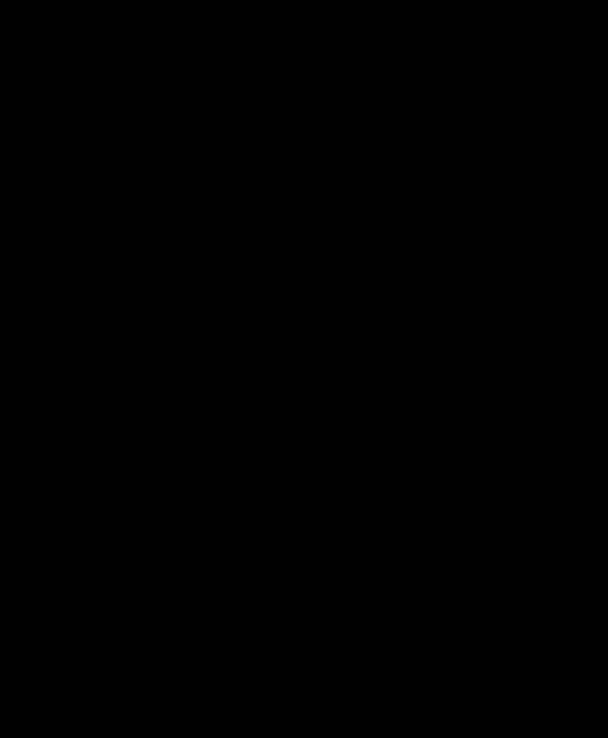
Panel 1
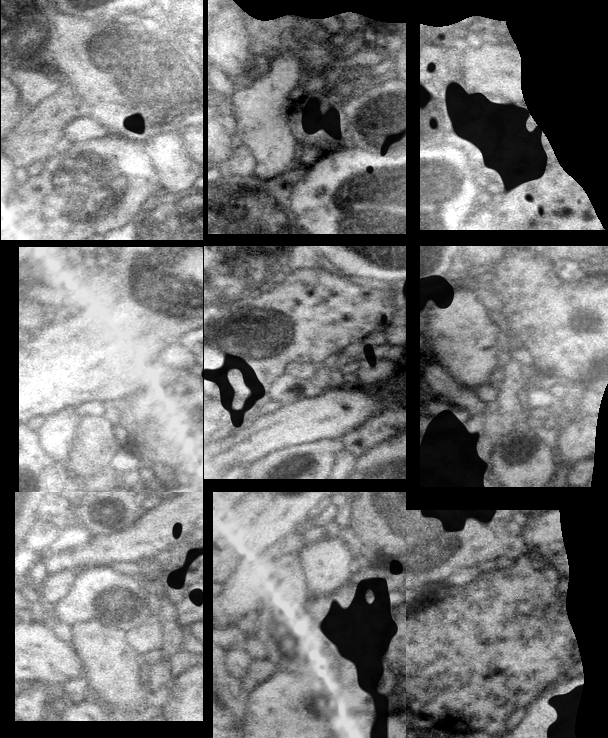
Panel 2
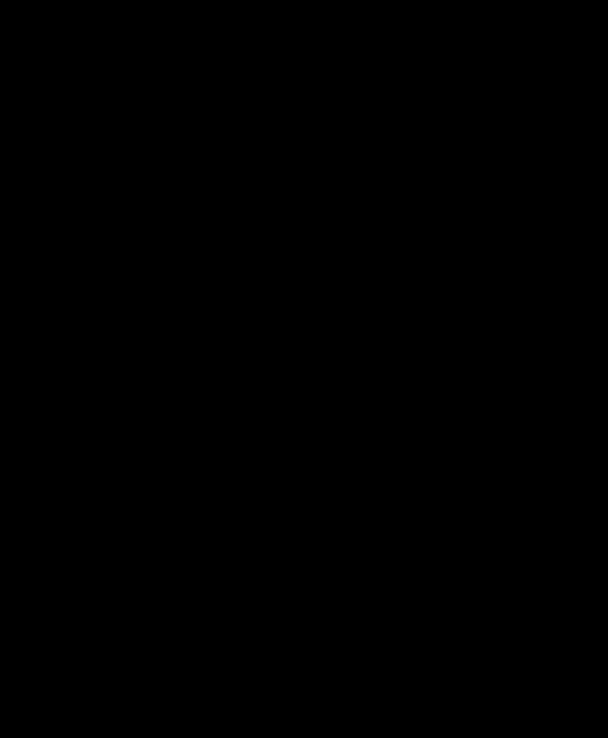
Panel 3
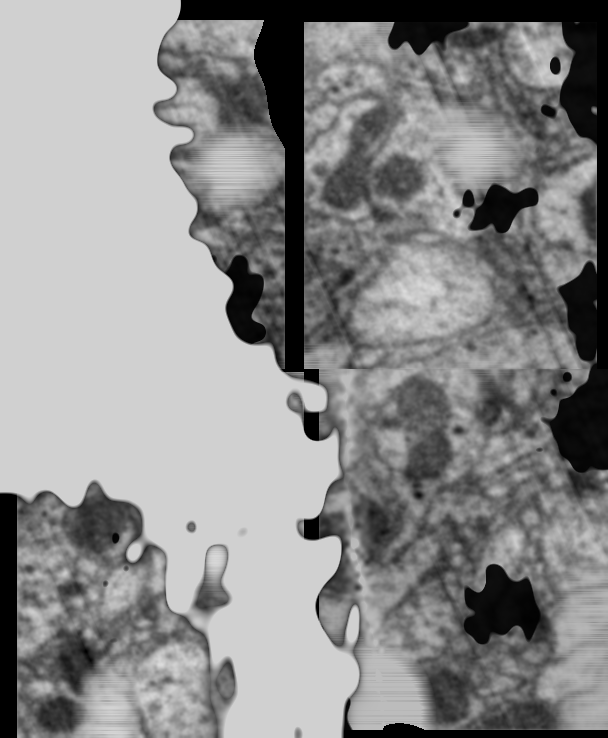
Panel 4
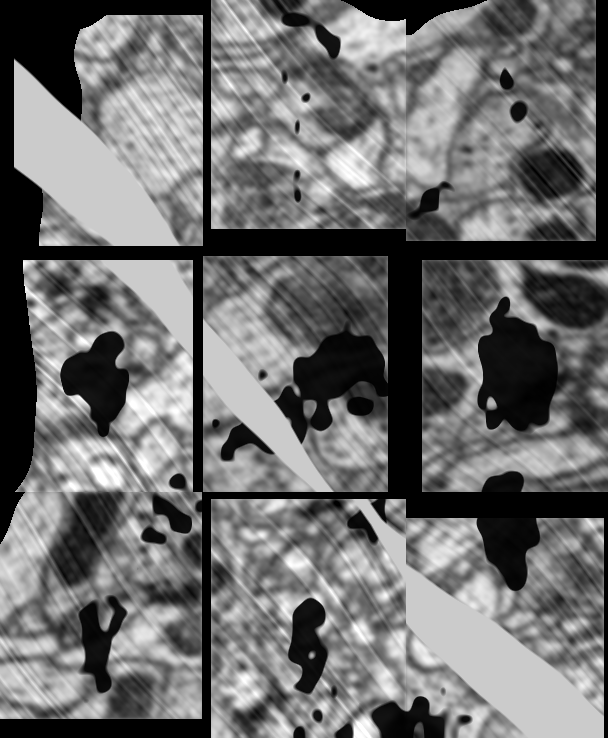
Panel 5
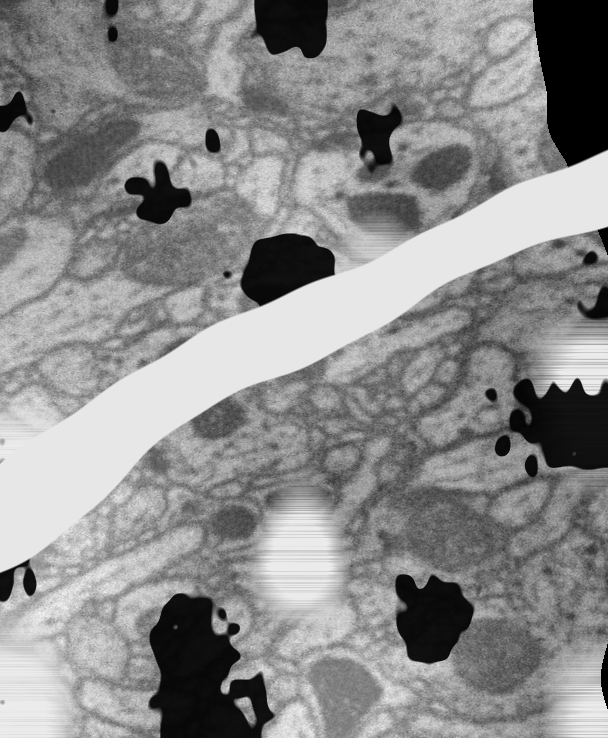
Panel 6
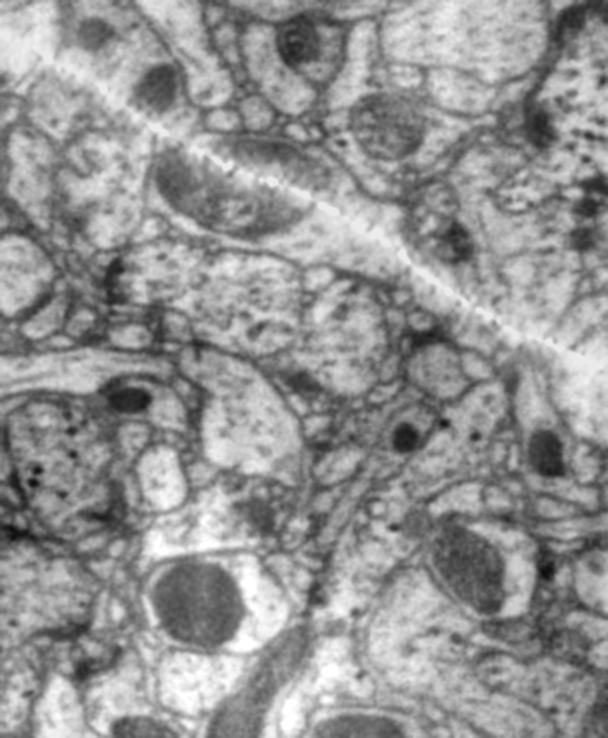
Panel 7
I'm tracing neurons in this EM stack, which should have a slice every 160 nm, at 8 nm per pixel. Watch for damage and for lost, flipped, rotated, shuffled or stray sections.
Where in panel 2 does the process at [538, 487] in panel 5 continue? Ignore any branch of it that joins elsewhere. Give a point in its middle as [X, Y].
[284, 497]

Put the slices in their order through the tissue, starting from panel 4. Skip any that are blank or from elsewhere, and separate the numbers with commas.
4, 7, 5, 2, 6

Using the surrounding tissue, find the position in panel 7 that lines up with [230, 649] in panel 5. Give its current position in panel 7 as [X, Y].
[387, 508]

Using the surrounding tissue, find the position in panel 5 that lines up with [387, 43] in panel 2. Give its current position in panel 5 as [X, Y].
[547, 89]

